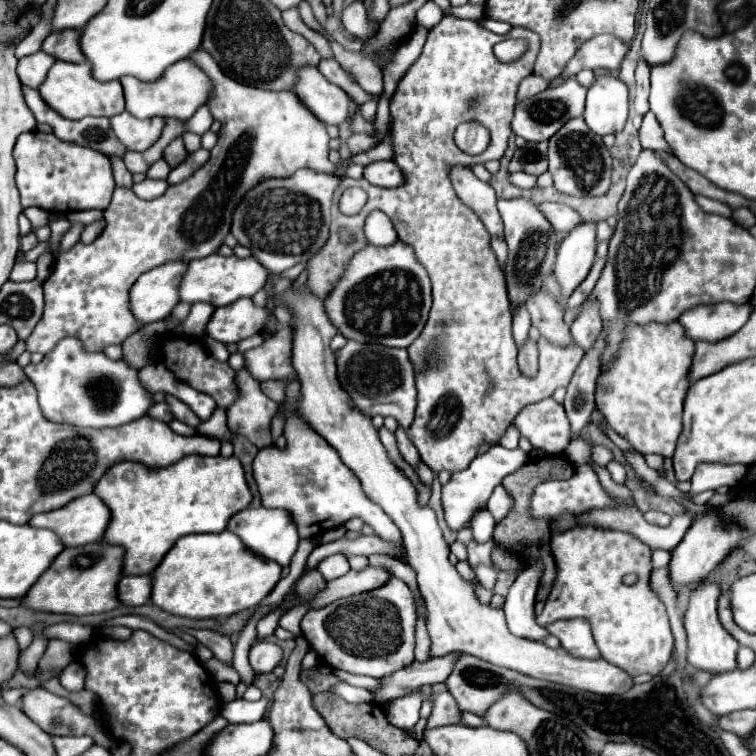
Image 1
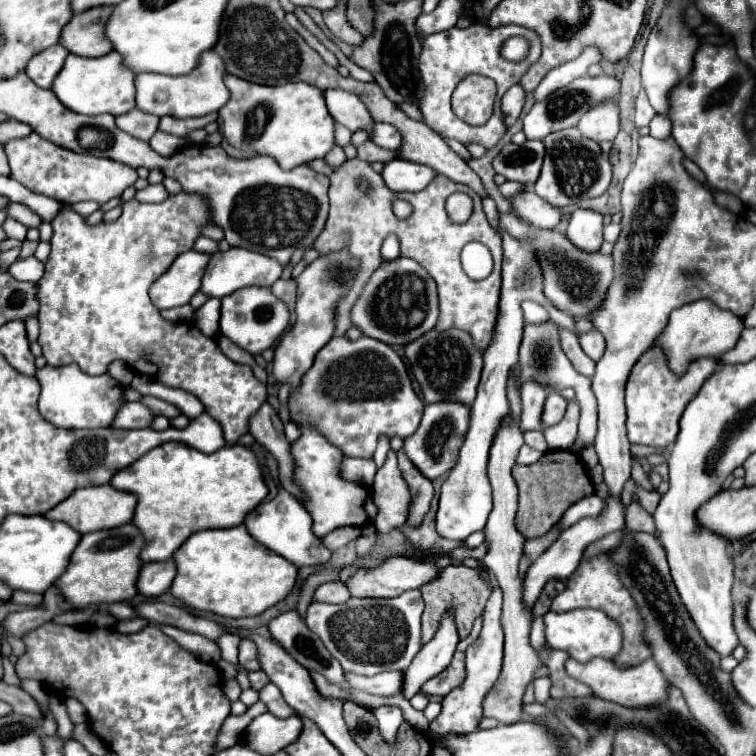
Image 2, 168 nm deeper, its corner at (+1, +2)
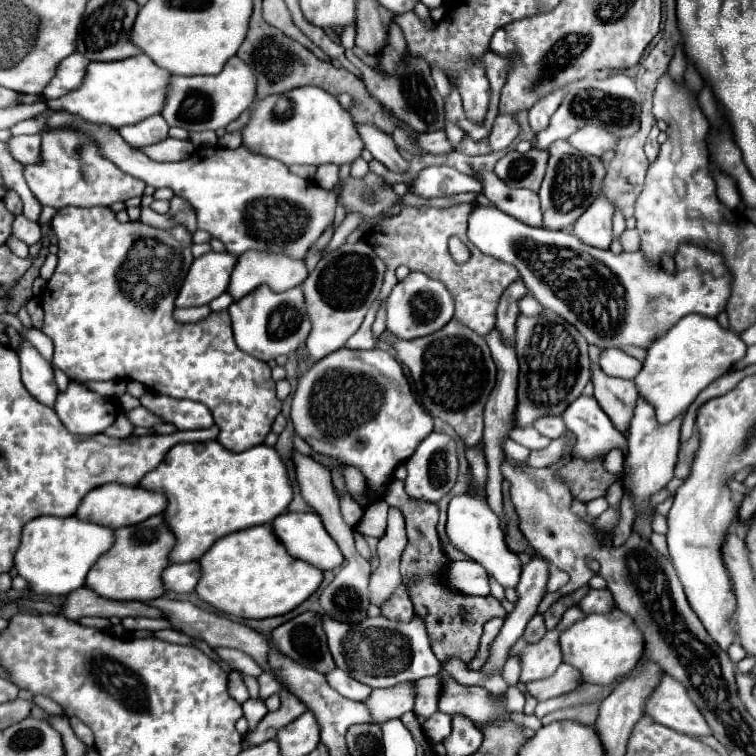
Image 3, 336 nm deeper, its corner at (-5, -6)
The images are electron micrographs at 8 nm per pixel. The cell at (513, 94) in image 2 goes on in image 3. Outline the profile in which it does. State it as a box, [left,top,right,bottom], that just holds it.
[489,114,519,150]

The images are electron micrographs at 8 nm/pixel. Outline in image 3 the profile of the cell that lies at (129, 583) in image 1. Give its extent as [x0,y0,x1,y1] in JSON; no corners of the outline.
[161,562,199,592]

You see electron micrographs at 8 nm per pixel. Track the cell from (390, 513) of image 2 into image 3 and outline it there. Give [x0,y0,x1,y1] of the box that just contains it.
[369,508,407,604]

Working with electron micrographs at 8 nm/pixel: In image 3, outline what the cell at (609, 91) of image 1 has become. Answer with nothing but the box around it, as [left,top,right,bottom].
[569,126,615,156]

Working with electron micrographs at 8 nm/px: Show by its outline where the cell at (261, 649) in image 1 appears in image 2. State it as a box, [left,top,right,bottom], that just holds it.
[239,640,259,670]

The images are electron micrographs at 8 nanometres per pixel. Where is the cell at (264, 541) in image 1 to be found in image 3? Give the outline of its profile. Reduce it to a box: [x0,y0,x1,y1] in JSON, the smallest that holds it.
[271,512,343,570]

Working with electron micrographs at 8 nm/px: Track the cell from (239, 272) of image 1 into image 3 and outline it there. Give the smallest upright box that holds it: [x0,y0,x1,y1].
[227,250,307,300]

